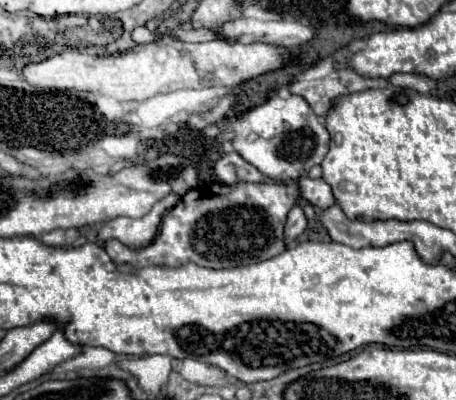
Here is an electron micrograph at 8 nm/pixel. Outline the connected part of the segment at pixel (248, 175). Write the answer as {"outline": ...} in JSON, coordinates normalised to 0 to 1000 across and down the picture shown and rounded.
{"outline":[[[496,380],[478,395],[469,415],[469,435],[487,460],[518,460],[518,455],[592,455],[583,440],[570,435],[566,420],[544,410],[526,385]]]}

